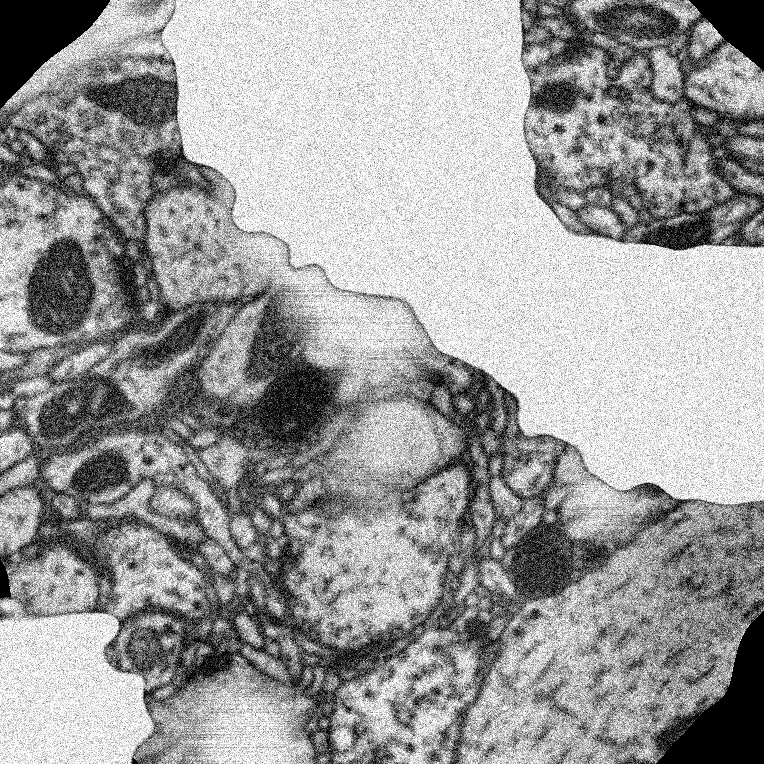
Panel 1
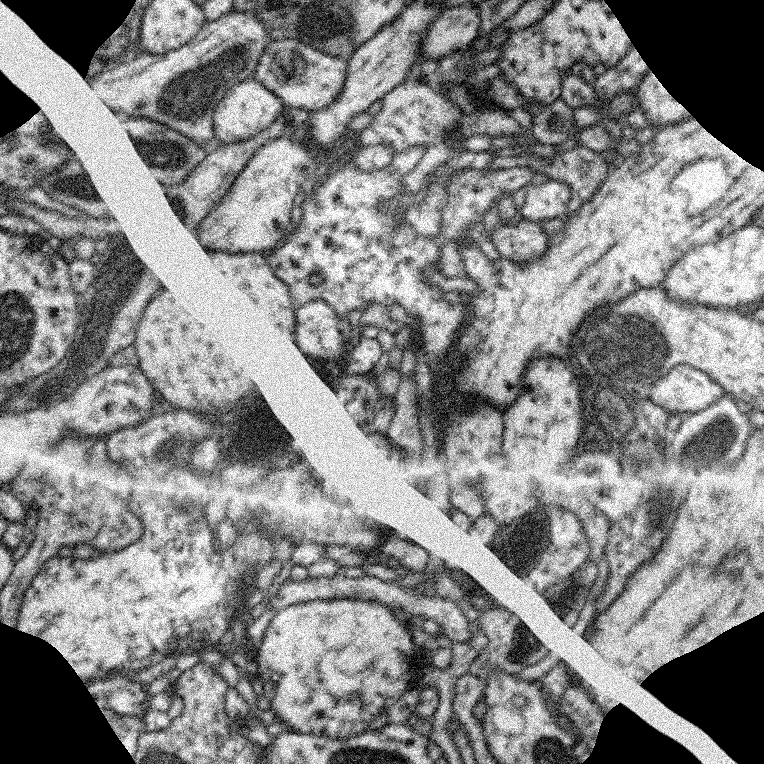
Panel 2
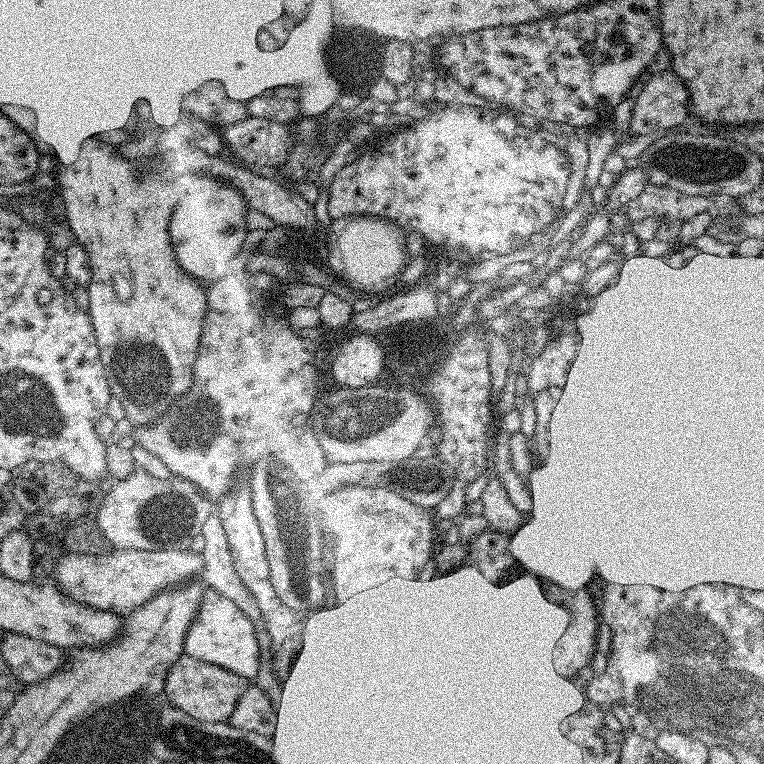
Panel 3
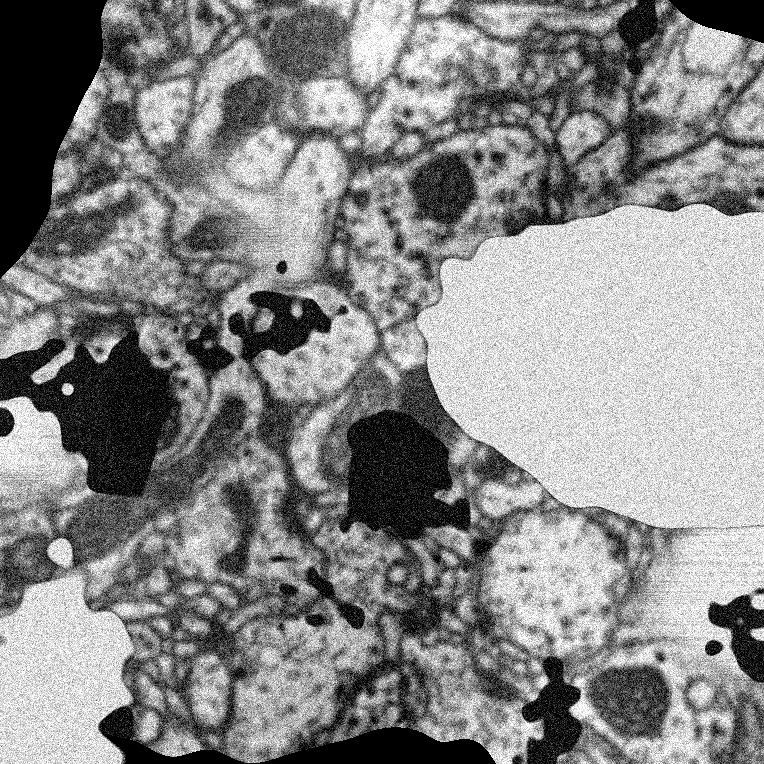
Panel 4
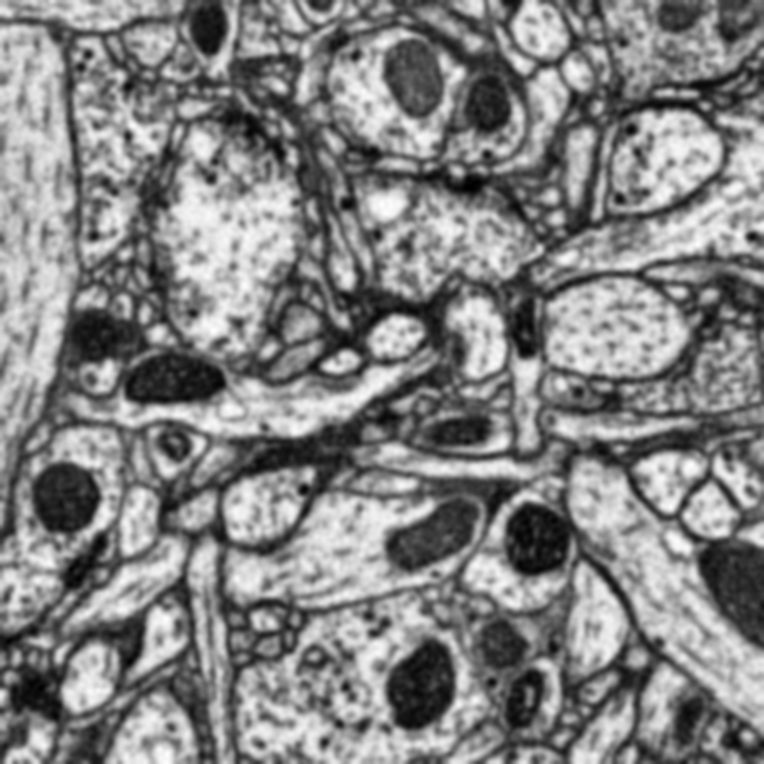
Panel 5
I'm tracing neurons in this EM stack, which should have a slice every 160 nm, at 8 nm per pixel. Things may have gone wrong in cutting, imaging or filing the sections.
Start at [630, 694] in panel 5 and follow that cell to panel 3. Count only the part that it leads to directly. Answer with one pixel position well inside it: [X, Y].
[38, 610]

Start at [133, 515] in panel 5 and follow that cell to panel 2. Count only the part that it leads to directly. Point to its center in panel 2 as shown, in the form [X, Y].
[503, 500]

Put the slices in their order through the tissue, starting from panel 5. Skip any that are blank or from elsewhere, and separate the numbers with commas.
5, 3, 1, 4, 2

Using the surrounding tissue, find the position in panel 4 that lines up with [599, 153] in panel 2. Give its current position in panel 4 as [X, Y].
[605, 64]

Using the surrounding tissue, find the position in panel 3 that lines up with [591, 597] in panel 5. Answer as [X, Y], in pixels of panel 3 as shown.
[109, 573]

